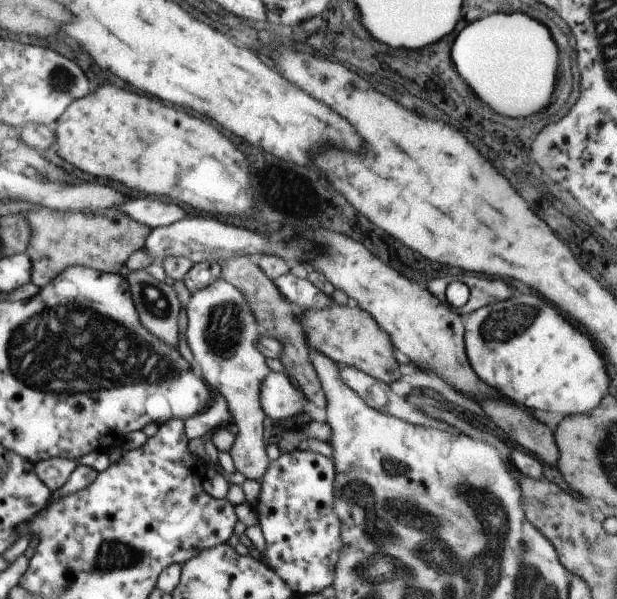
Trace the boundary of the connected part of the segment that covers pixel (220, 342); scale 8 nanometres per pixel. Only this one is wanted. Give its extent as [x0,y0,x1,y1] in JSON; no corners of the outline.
[184,278,272,482]

